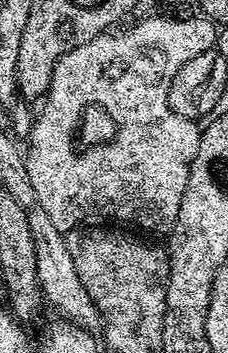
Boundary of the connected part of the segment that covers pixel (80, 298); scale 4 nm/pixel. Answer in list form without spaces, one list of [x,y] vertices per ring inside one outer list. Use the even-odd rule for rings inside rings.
[[[28,213],[29,230],[33,234],[35,246],[35,263],[40,290],[49,306],[53,306],[62,319],[72,322],[81,329],[89,332],[95,337],[102,337],[103,318],[99,310],[93,304],[92,297],[86,292],[81,278],[77,275],[77,268],[74,267],[73,256],[69,248],[64,231],[54,227],[53,220],[49,217],[38,218],[36,213]]]

